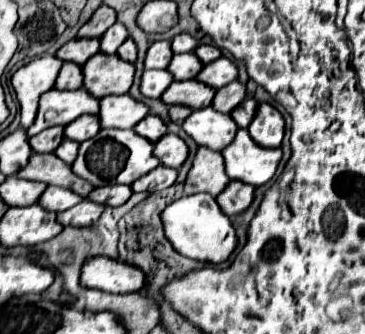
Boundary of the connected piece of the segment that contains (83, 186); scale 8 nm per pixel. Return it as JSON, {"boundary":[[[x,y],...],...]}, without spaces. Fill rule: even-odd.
{"boundary":[[[34,152],[30,156],[28,166],[24,166],[16,176],[26,178],[26,180],[56,184],[56,186],[62,186],[62,188],[68,188],[68,190],[80,194],[82,198],[86,198],[90,194],[90,190],[94,188],[90,182],[86,184],[86,180],[76,176],[72,172],[72,166],[62,162],[54,152],[50,152],[50,154],[36,154]],[[86,190],[88,190],[88,194],[86,194]]]}

